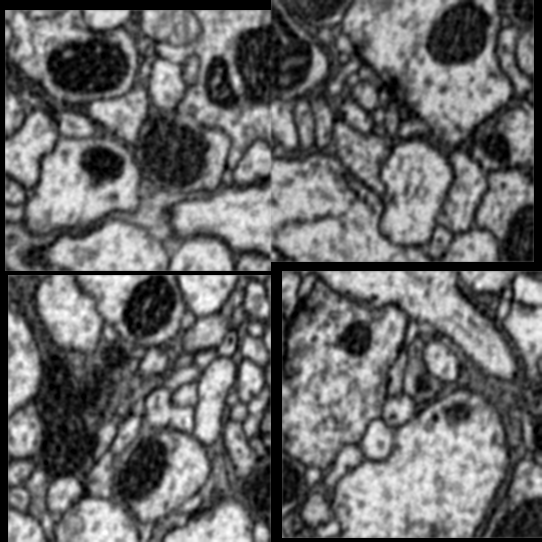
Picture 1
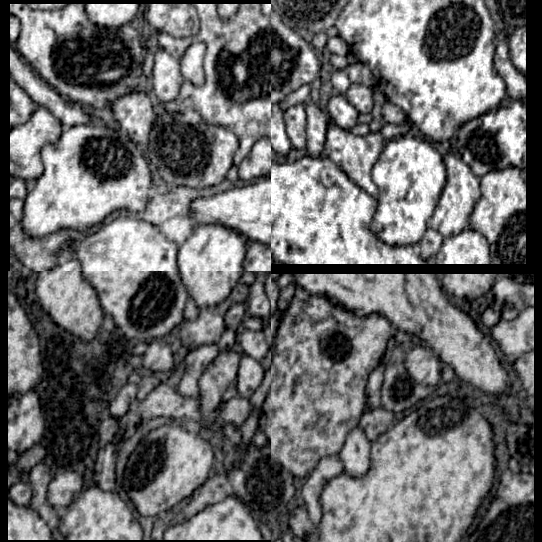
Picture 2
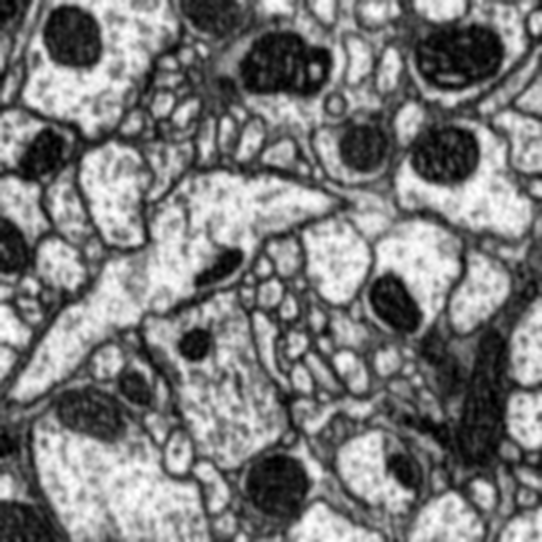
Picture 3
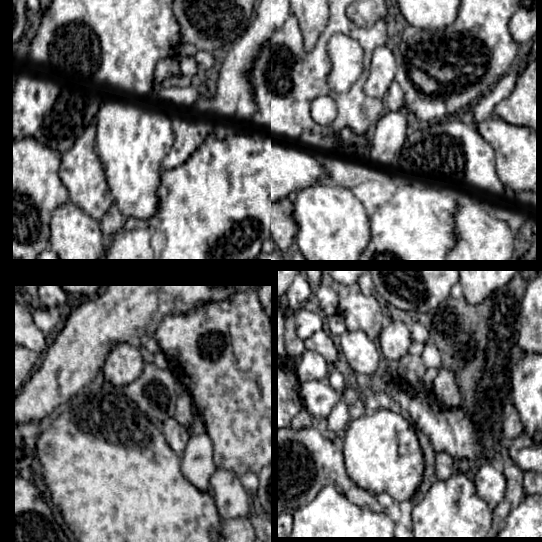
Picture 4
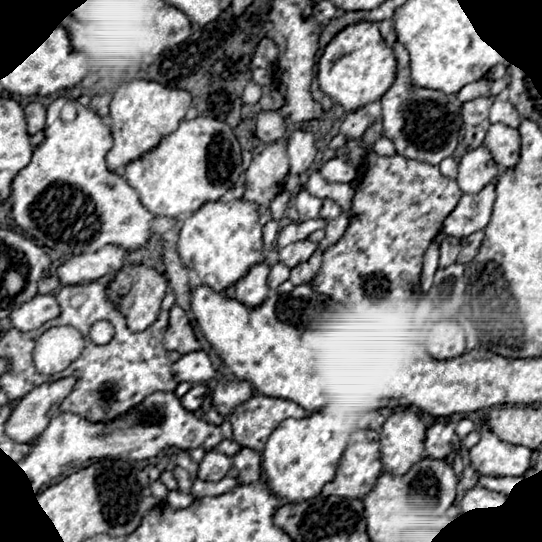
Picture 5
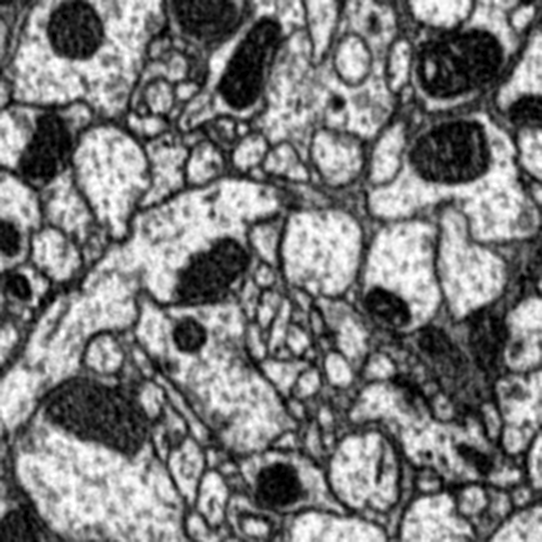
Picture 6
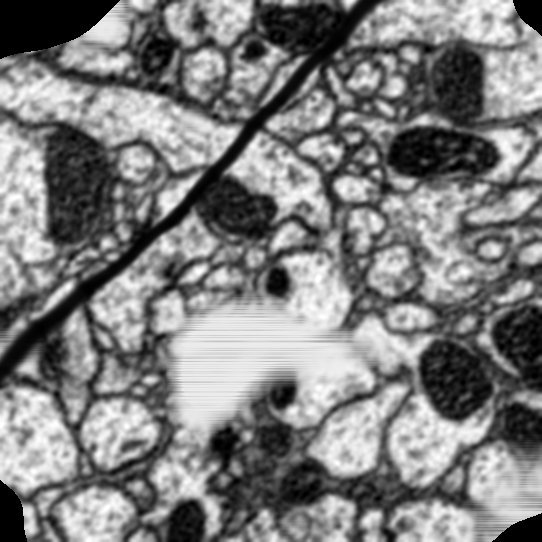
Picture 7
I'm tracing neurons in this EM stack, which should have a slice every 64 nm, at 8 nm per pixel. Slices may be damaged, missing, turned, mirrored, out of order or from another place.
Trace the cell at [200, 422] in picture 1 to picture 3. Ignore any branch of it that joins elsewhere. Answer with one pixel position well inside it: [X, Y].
[323, 375]

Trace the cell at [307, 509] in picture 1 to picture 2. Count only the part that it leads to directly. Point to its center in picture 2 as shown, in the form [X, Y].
[299, 523]

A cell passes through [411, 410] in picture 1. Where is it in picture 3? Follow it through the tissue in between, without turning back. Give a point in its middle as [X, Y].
[159, 426]

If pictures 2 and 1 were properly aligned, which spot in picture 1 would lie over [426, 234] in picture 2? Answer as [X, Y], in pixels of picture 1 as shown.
[435, 232]

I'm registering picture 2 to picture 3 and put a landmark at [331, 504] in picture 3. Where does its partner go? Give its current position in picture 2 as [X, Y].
[218, 502]

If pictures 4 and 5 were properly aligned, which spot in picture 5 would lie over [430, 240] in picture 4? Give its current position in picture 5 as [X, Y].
[168, 151]

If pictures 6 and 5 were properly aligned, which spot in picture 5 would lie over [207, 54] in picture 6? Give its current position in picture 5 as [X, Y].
[150, 462]

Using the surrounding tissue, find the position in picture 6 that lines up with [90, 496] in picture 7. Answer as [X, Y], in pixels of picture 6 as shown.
[407, 527]

